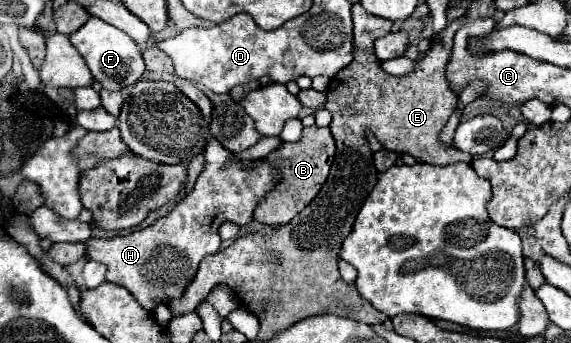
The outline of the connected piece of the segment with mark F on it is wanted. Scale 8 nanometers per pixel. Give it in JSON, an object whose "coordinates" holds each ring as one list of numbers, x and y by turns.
{"coordinates":[[90,17,86,21,86,25,82,25,78,31,70,33,68,39,78,49,78,53,84,57,84,61,86,61,92,77,104,89,116,91,116,89,134,85,142,77,142,73,146,69,144,67,144,59,142,59,142,55,138,51,138,45,132,43,132,39,124,31,120,31,120,29,104,23,98,17]]}

